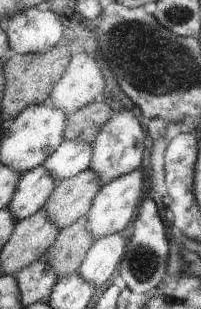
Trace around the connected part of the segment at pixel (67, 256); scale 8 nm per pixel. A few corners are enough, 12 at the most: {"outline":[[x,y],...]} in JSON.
{"outline":[[87,218],[60,229],[44,255],[57,275],[78,272],[94,241]]}

